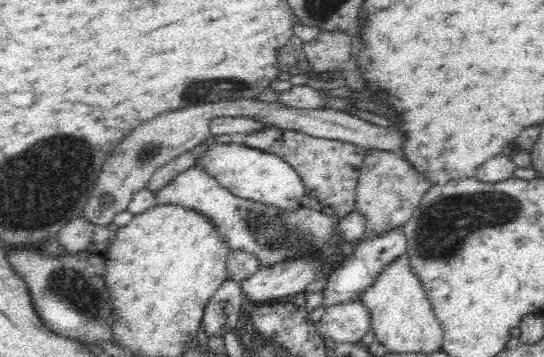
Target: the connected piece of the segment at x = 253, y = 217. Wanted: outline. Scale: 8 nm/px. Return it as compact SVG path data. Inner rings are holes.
M196 165L170 180L155 193L155 196L158 205L182 205L210 218L218 226L220 236L228 242L231 250L236 249L254 255L260 262L260 267L300 257L321 255L324 263L318 278L326 278L338 265L339 260L332 256L332 245L335 243L333 217L324 214L322 210L317 211L304 206L296 211L289 211L259 201L242 199L222 187L218 180Z

